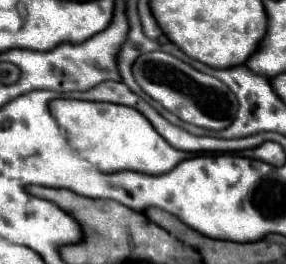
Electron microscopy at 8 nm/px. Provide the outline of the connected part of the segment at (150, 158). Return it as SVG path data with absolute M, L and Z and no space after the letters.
M55 99L49 105L51 115L59 121L59 127L65 129L69 145L87 161L91 161L103 173L115 171L137 171L137 173L169 173L179 161L191 157L185 151L177 151L159 133L153 125L133 107L115 105L115 103L91 103L77 99Z

